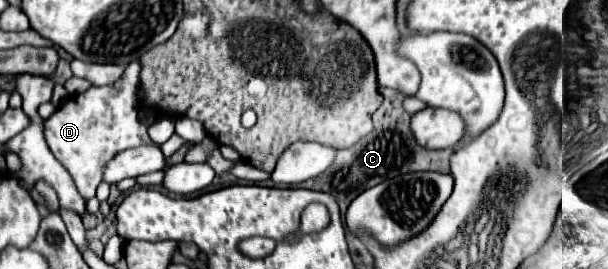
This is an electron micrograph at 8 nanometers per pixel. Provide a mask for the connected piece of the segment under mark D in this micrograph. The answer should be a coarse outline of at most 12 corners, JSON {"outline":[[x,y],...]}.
{"outline":[[138,60],[48,120],[44,138],[80,196],[104,162],[154,144],[138,120]]}

